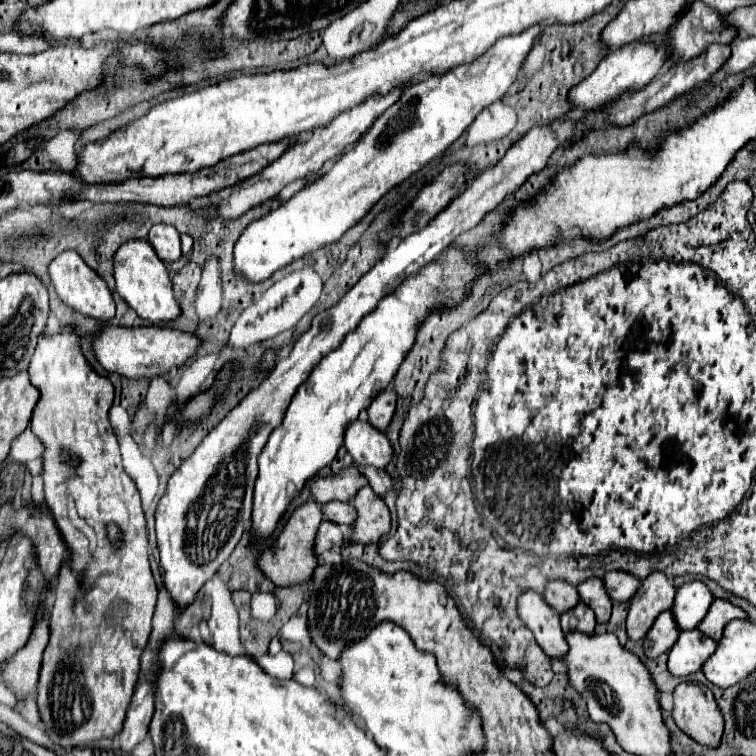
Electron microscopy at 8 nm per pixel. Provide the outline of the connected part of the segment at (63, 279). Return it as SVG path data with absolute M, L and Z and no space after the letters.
M65 250L63 254L59 254L49 264L49 274L51 274L51 282L53 282L55 290L57 290L57 296L69 308L81 312L83 316L91 316L95 320L101 320L101 322L111 322L115 318L115 302L113 302L111 290L107 288L105 280L83 262L83 258L77 252Z

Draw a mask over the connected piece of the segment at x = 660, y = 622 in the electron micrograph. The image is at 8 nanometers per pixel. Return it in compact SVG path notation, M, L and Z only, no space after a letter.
M667 610L661 616L657 616L655 624L647 632L647 638L643 642L643 650L649 658L657 658L673 648L673 644L677 642L677 636L679 636L679 632L673 626L673 614Z

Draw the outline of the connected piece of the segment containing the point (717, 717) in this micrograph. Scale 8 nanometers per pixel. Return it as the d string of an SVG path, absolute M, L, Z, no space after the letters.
M679 684L673 692L673 720L697 744L717 748L723 736L723 716L709 688Z

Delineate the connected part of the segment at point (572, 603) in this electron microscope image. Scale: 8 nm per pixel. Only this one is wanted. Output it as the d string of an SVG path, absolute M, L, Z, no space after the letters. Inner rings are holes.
M559 580L549 582L547 590L545 590L545 602L557 612L557 614L565 614L569 610L573 610L579 602L579 594L577 588L571 584L561 584Z

